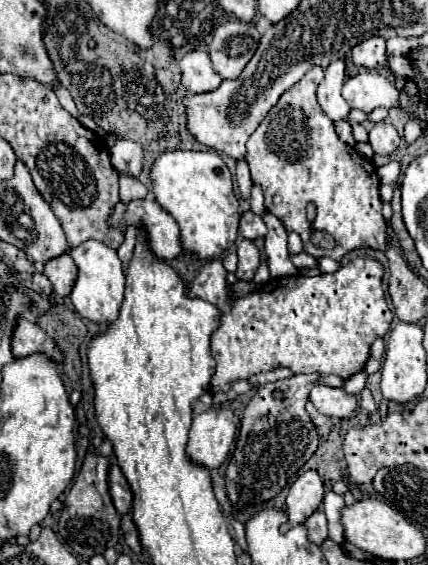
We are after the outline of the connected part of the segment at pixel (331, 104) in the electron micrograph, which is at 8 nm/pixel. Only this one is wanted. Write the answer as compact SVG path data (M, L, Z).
M337 59L325 69L325 77L317 87L317 103L331 121L345 119L347 113L351 111L351 107L341 97L343 79L345 79L345 59Z

